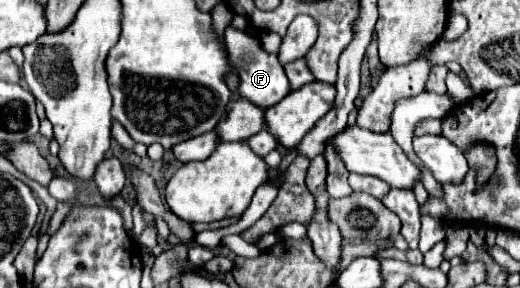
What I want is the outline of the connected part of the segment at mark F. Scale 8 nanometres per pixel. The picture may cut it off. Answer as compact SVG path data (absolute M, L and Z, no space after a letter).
M228 26L228 30L226 30L226 48L228 48L228 58L234 64L232 68L240 78L238 94L242 98L250 100L252 104L256 104L260 108L268 108L268 106L278 104L290 92L288 78L284 74L282 64L278 62L278 56L266 52L258 38L250 36L248 32L240 32L240 30L234 30L232 26Z

